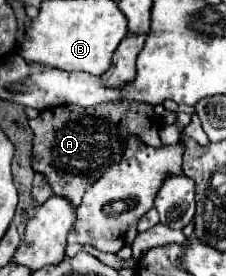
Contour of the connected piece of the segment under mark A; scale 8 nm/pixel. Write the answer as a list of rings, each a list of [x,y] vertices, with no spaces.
[[[121,101],[87,109],[63,105],[41,111],[37,119],[29,121],[29,127],[33,131],[33,171],[45,177],[53,195],[69,199],[73,207],[79,207],[85,189],[121,159],[129,137],[139,137],[141,143],[155,149],[161,147],[157,133],[161,129],[161,117],[147,103]]]

